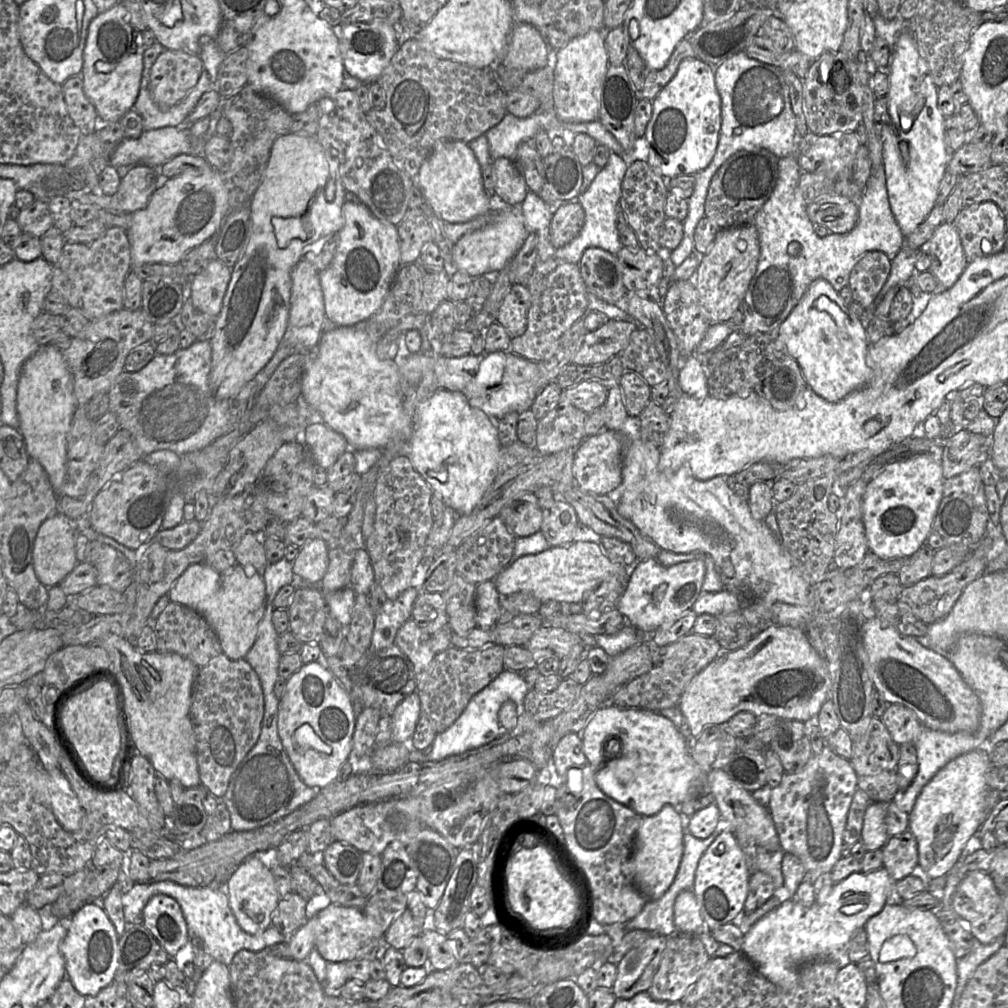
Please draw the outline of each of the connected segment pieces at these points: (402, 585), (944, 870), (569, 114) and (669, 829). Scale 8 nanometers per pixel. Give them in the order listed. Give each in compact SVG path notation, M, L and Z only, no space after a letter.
M398 455L379 472L374 496L374 527L364 549L370 556L375 582L381 586L387 599L394 600L412 587L417 567L423 559L426 540L434 523L431 511L433 491L416 471L410 458Z
M972 750L950 761L923 787L909 813L909 830L918 845L918 864L929 879L946 876L961 856L966 844L988 815L986 775L991 767L987 750Z
M591 29L572 38L562 48L548 53L554 69L554 111L561 122L597 120L602 84L609 66L608 53L601 30Z
M665 805L656 815L641 818L629 859L629 878L646 899L659 899L673 883L682 854L682 815L678 807Z

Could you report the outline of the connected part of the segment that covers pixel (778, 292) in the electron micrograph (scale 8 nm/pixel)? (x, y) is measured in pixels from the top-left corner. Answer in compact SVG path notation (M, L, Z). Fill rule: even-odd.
M796 156L779 159L778 178L774 190L753 221L759 236L760 256L756 272L740 304L740 310L743 312L743 322L741 325L735 325L733 322L710 325L695 349L697 356L704 356L708 352L717 349L734 329L741 330L747 336L756 333L776 332L814 280L825 279L839 292L849 284L850 272L863 254L877 250L885 253L889 260L892 261L904 245L905 237L890 208L883 162L882 166L877 167L871 174L865 190L857 202L858 220L854 228L845 234L830 233L828 236L821 238L815 233L813 223L807 214L808 205L804 201L799 187L801 172L799 160Z

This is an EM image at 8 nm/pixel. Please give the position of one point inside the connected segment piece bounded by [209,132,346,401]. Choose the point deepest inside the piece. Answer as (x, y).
(299, 200)

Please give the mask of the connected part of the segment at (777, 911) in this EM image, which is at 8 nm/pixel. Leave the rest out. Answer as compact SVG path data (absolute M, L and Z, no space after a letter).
M881 867L870 872L855 872L846 879L835 882L825 901L815 901L811 906L804 906L793 898L783 901L778 907L761 917L744 935L741 952L755 965L759 973L784 991L795 990L799 969L815 960L833 960L841 967L850 963L848 960L848 943L860 928L873 915L877 914L888 903L895 881L888 871Z

